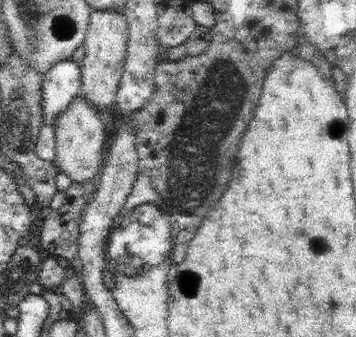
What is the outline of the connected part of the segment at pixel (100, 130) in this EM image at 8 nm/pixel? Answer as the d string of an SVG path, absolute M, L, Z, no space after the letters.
M82 95L74 97L70 101L67 110L59 113L55 118L55 164L60 171L68 174L68 177L74 182L81 184L92 183L95 174L98 173L100 166L106 158L104 146L104 137L106 130L104 123L100 118L100 113L95 107Z

